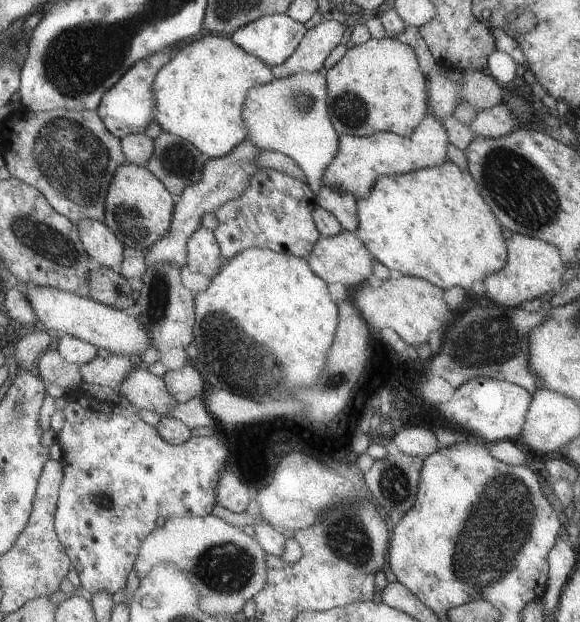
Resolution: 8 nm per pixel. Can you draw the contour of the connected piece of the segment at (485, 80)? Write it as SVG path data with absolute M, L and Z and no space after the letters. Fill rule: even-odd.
M438 64L428 74L430 78L430 112L434 118L444 120L446 116L454 114L454 108L458 102L468 102L476 112L490 110L492 106L498 106L504 102L498 84L486 70L474 72L474 70L462 70L464 78L460 84L454 84L448 80L448 72L442 68L438 70Z

